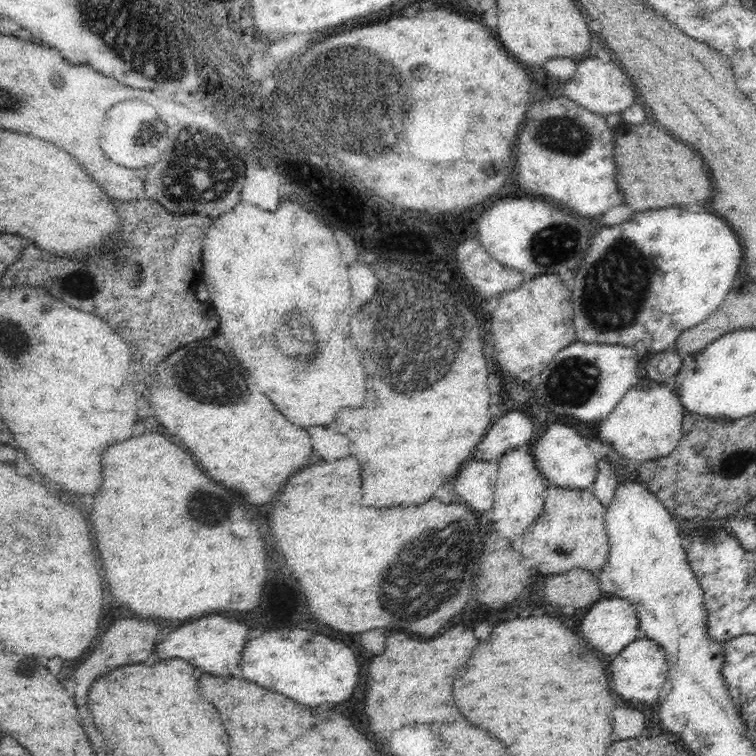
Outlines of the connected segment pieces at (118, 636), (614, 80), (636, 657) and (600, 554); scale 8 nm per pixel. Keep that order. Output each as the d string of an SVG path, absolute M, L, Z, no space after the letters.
M128 614L126 618L120 618L112 624L112 628L108 628L107 633L104 632L104 636L100 638L98 646L88 654L88 658L84 660L82 666L76 668L74 672L74 704L78 708L79 724L83 727L87 736L94 738L100 736L100 732L96 730L96 726L92 724L92 720L88 720L88 690L92 686L92 682L100 676L104 676L104 672L110 672L112 668L120 668L120 666L126 666L126 664L138 664L138 662L156 662L157 654L155 648L161 638L168 633L169 629L166 628L166 624L157 622L151 618L139 618Z
M586 58L577 64L574 76L563 81L562 84L564 84L564 97L566 99L600 116L622 114L626 108L630 108L634 104L636 98L635 86L614 60L602 62L598 58Z
M636 638L626 648L612 657L612 666L608 668L612 690L622 696L622 704L630 706L653 705L658 702L658 692L669 675L669 666L665 651L649 638Z
M550 488L545 492L543 514L536 518L522 538L522 554L534 560L542 574L562 574L572 568L599 574L609 554L605 521L605 505L592 494L590 488Z

